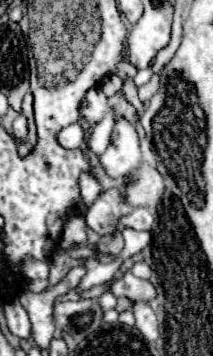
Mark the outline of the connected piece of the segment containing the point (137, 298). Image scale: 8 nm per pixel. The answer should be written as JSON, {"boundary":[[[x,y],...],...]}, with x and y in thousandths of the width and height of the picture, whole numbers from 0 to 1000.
{"boundary":[[[596,764],[568,787],[531,792],[521,820],[549,837],[568,837],[568,831],[606,837],[615,854],[634,854],[634,848],[709,848],[737,831],[737,815],[700,787],[634,781],[615,764]]]}

